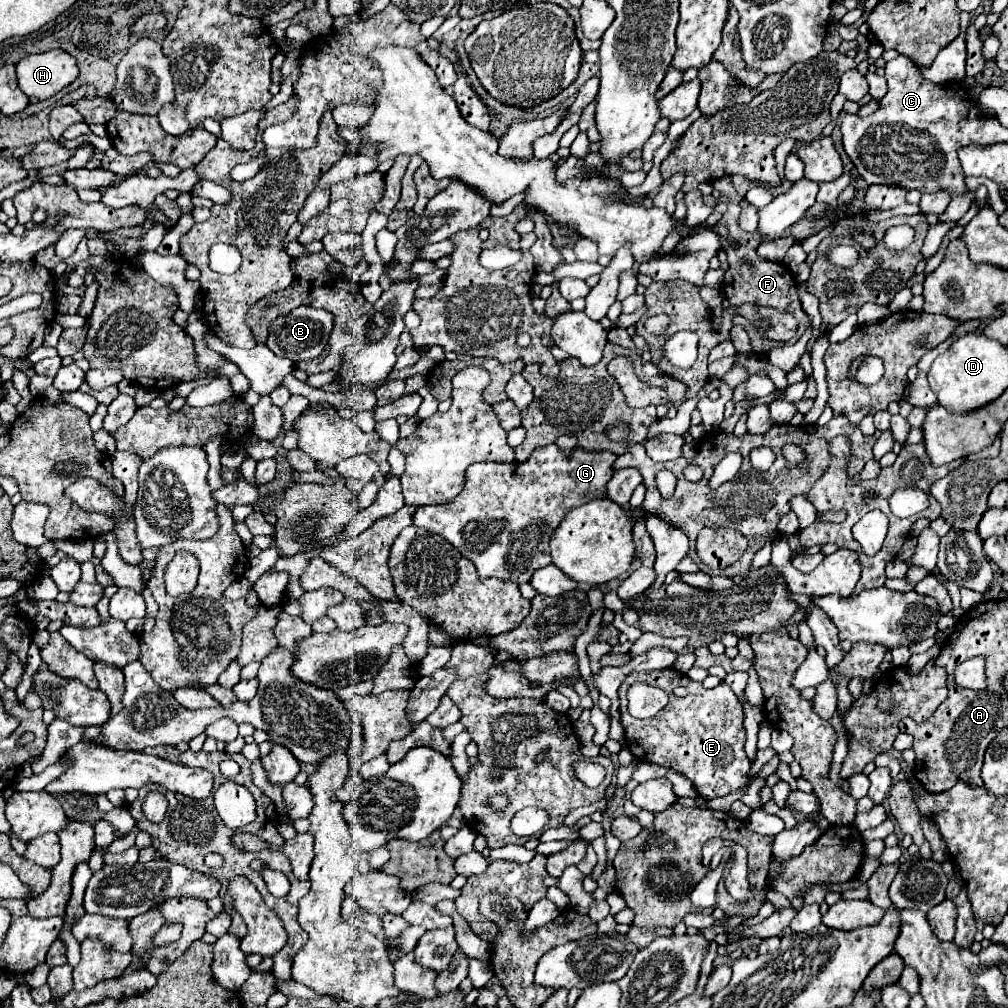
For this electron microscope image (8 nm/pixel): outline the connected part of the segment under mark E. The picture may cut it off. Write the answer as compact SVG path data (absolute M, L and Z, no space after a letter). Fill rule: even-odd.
M675 669L663 671L641 671L631 673L619 687L621 699L621 723L625 727L625 739L629 741L629 751L639 761L649 761L675 769L677 773L689 777L697 793L705 799L715 799L729 795L749 783L751 761L745 755L745 727L743 727L743 709L737 695L727 683L717 685L715 689L705 689L701 683L691 681L687 675L677 673ZM633 681L645 681L657 685L669 695L669 703L661 709L659 715L651 719L633 719L627 711L627 689ZM685 685L689 695L679 699L673 695L673 689Z

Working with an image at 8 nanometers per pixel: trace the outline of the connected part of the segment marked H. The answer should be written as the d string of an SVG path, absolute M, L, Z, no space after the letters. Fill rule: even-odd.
M61 49L27 55L17 63L21 91L37 101L47 101L55 93L63 91L77 79L77 75L79 69L75 59Z

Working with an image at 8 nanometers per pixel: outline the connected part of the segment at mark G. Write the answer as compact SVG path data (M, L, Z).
M547 445L543 449L535 449L535 453L525 463L475 463L467 471L467 483L457 497L447 503L419 507L413 517L413 523L445 537L451 545L455 545L465 559L475 563L481 579L497 577L503 581L511 579L517 585L529 583L531 575L537 569L551 563L549 539L551 533L559 527L559 523L565 519L565 515L571 509L585 505L587 501L605 497L605 485L613 477L615 459L617 455L609 451L587 453L579 447L573 451L571 457L565 457L557 445Z

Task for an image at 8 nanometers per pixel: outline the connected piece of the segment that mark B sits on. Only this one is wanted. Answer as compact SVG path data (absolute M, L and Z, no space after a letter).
M301 305L301 307L295 307L293 311L289 311L287 315L279 315L271 323L269 335L267 335L267 347L275 355L287 357L293 363L309 361L323 353L323 337L329 337L331 329L333 329L333 315L329 311L315 309L311 305Z

